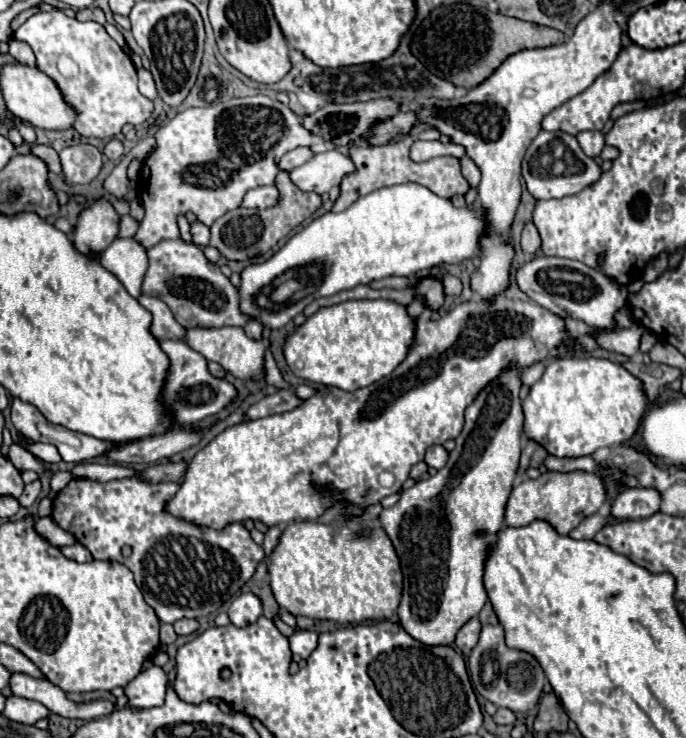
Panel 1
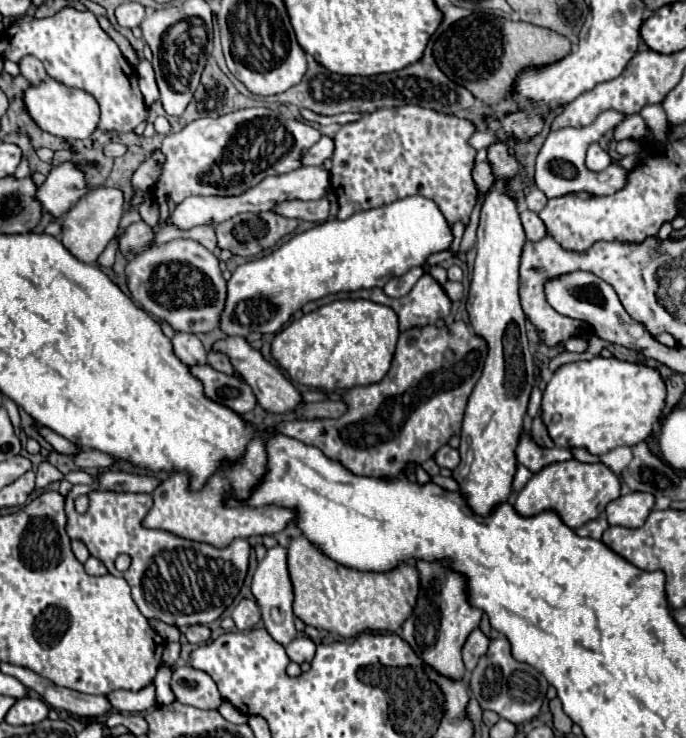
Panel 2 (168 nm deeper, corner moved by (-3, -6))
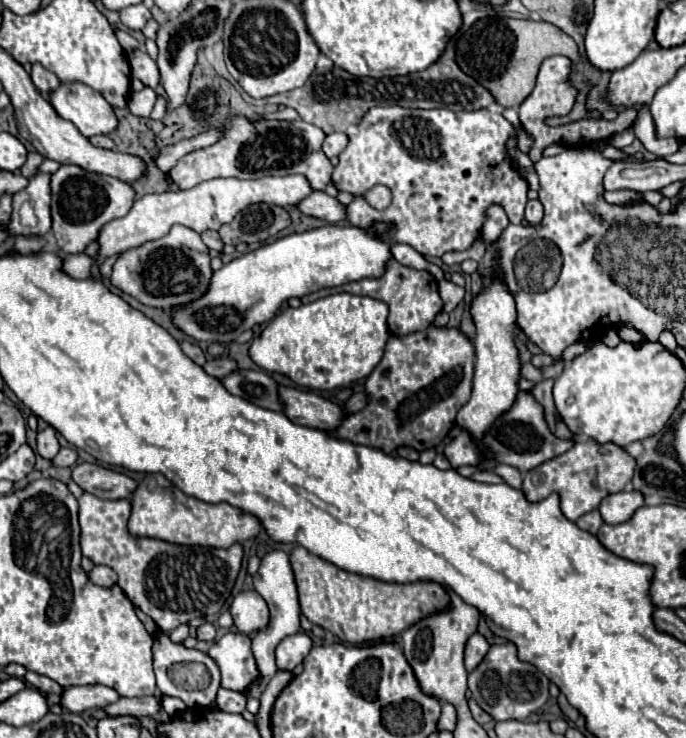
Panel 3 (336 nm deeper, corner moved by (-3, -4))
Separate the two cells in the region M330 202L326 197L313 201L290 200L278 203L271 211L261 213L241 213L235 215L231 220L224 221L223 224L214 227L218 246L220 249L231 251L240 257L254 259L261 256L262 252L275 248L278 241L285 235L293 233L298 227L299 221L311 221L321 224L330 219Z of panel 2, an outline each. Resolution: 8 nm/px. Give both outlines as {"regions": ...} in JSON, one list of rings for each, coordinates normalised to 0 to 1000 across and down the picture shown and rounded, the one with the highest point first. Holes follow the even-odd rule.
{"regions":[[[[471,266],[469,270],[456,272],[413,272],[411,275],[405,275],[397,285],[401,289],[407,289],[407,291],[413,291],[413,294],[468,304],[481,297],[480,278],[481,274]]],[[[398,285],[380,289],[351,289],[343,291],[337,298],[327,299],[325,304],[312,308],[318,333],[321,337],[337,340],[350,348],[370,351],[380,347],[382,341],[401,336],[405,327],[415,318],[427,316],[434,308],[434,297],[413,294]]]]}

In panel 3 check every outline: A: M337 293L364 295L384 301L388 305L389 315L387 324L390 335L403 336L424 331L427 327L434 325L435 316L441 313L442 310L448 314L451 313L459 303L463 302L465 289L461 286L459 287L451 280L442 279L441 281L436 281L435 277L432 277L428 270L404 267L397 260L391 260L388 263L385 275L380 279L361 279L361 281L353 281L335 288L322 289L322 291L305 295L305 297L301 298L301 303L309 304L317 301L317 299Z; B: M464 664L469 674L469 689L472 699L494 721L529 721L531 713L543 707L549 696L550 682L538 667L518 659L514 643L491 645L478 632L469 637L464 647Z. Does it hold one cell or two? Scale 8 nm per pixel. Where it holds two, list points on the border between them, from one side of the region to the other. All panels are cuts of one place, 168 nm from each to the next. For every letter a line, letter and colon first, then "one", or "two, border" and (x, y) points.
A: two, border (438, 281), (437, 292), (442, 301), (443, 309)
B: two, border (491, 645), (474, 668), (468, 672)

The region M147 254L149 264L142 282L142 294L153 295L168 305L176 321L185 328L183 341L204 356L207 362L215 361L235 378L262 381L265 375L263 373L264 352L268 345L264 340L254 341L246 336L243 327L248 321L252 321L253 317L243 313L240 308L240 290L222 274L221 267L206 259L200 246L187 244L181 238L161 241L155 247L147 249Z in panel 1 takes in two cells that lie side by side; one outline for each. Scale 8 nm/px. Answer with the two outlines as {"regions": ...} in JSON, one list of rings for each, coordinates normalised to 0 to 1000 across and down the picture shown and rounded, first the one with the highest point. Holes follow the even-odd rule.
{"regions":[[[[264,322],[239,325],[235,329],[229,329],[226,335],[214,337],[214,344],[217,358],[207,382],[207,398],[223,400],[230,405],[236,405],[245,413],[264,443],[344,442],[354,444],[362,435],[367,435],[369,430],[354,424],[353,417],[350,417],[348,390],[335,383],[335,378],[324,371],[322,362],[316,356],[300,351],[292,333],[273,331]]],[[[344,442],[327,443],[277,443],[270,444],[271,463],[277,472],[292,478],[302,486],[302,491],[313,489],[328,503],[334,504],[343,512],[366,516],[382,516],[383,509],[383,489],[385,477],[391,467],[385,461],[370,462],[362,458],[356,450],[356,444]]]]}

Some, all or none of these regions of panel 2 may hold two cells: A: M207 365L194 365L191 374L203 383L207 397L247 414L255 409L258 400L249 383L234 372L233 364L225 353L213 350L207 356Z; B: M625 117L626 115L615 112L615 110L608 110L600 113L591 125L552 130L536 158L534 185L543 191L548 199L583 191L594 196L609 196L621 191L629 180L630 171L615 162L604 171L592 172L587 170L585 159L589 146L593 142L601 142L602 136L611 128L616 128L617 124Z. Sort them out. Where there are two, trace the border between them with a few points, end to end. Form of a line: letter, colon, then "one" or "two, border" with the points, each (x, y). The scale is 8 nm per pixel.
A: two, border (207, 364), (227, 374), (234, 373)
B: one

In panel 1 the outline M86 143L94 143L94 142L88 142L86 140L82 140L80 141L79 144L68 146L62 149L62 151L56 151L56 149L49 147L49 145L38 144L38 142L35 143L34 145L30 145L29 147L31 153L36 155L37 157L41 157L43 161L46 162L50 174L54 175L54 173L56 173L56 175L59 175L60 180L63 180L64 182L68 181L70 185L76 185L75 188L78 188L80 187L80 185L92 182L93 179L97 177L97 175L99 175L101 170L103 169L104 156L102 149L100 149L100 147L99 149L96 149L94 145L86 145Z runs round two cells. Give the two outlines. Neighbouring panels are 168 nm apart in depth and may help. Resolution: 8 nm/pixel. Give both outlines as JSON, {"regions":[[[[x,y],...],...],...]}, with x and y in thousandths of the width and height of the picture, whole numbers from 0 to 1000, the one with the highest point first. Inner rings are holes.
{"regions":[[[[120,190],[115,195],[99,198],[90,202],[90,205],[86,205],[90,230],[95,238],[92,245],[99,245],[102,251],[111,251],[109,255],[134,247],[150,229],[152,211],[149,202],[146,202],[146,199],[144,202],[140,202],[137,196],[125,196],[125,194],[137,192]]],[[[55,195],[44,196],[45,207],[54,213],[60,213],[67,224],[70,224],[73,236],[86,237],[87,244],[93,244],[95,238],[92,236],[90,224],[87,218],[86,205],[71,199],[71,196]]]]}

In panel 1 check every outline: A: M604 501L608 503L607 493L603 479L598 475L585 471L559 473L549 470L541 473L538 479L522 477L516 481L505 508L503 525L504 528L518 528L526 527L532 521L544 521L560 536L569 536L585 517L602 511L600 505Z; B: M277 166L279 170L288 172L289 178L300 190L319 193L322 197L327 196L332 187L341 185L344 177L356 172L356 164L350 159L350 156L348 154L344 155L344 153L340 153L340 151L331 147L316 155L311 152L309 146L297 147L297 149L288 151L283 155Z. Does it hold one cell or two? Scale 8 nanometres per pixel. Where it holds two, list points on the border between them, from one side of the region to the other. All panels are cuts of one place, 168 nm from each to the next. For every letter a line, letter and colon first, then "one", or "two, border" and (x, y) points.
A: one
B: two, border (313, 154), (305, 162), (288, 173)

